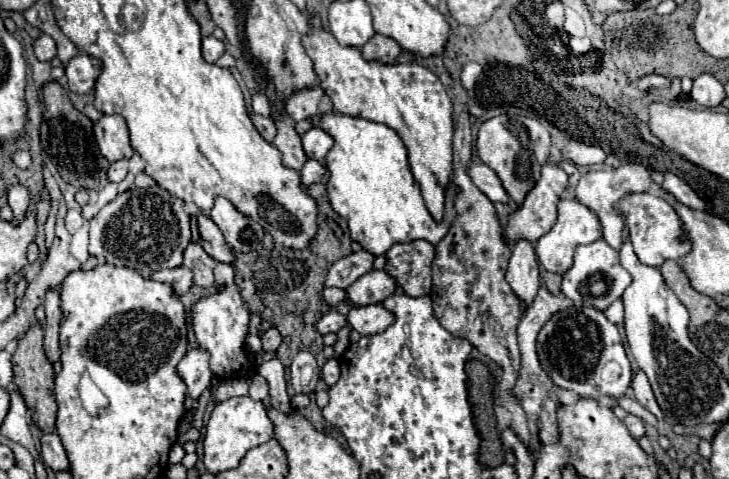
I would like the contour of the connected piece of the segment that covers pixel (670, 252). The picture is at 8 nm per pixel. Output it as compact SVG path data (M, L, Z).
M650 192L630 194L618 202L618 208L624 214L626 228L630 232L632 244L634 244L634 252L636 252L638 260L644 262L646 266L660 268L664 264L664 260L678 260L692 250L692 242L686 236L686 230L682 228L682 220L676 212L676 208L662 196L656 196Z

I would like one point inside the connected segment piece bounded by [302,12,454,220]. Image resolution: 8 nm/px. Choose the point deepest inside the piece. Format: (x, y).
(408, 98)

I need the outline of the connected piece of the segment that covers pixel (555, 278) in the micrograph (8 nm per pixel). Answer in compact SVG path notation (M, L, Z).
M542 270L542 280L544 280L546 288L550 288L550 292L560 294L560 282L562 282L562 276L560 274L552 274L552 272Z

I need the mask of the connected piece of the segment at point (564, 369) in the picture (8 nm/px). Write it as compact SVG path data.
M572 306L556 312L538 332L536 352L552 382L584 398L622 398L632 384L632 366L618 328L592 306Z

